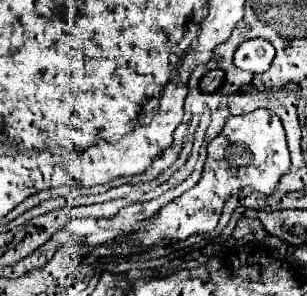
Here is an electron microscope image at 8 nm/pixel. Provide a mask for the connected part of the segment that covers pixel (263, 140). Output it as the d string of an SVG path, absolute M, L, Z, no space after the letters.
M255 109L253 113L247 115L229 117L221 135L215 137L207 147L207 161L201 181L191 191L183 193L179 199L165 205L157 217L143 221L139 231L131 235L133 241L131 245L123 243L113 249L99 247L89 257L85 257L85 261L93 263L105 255L133 255L151 245L167 245L167 243L183 241L195 233L209 233L217 227L225 197L229 193L243 187L251 187L259 193L269 195L277 187L281 175L287 173L289 165L291 163L285 141L285 129L275 113L269 115L267 109Z

